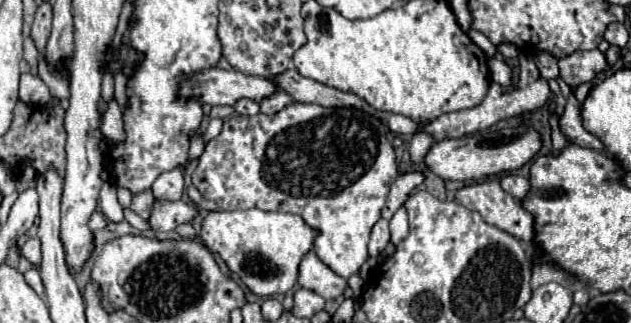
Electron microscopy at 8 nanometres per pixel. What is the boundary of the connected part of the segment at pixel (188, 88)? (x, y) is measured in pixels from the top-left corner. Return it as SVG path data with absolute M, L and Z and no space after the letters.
M209 68L205 72L199 72L181 86L181 98L195 96L211 106L233 106L241 98L261 102L261 98L277 92L279 86L271 80L253 78L237 70L221 68Z

